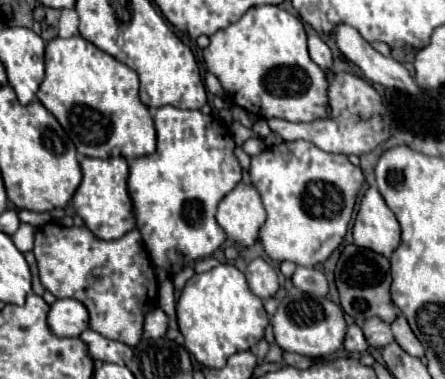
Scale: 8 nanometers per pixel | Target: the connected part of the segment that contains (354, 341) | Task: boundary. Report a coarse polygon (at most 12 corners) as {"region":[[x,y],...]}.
{"region":[[356,324],[346,330],[344,348],[366,352],[368,342]]}

